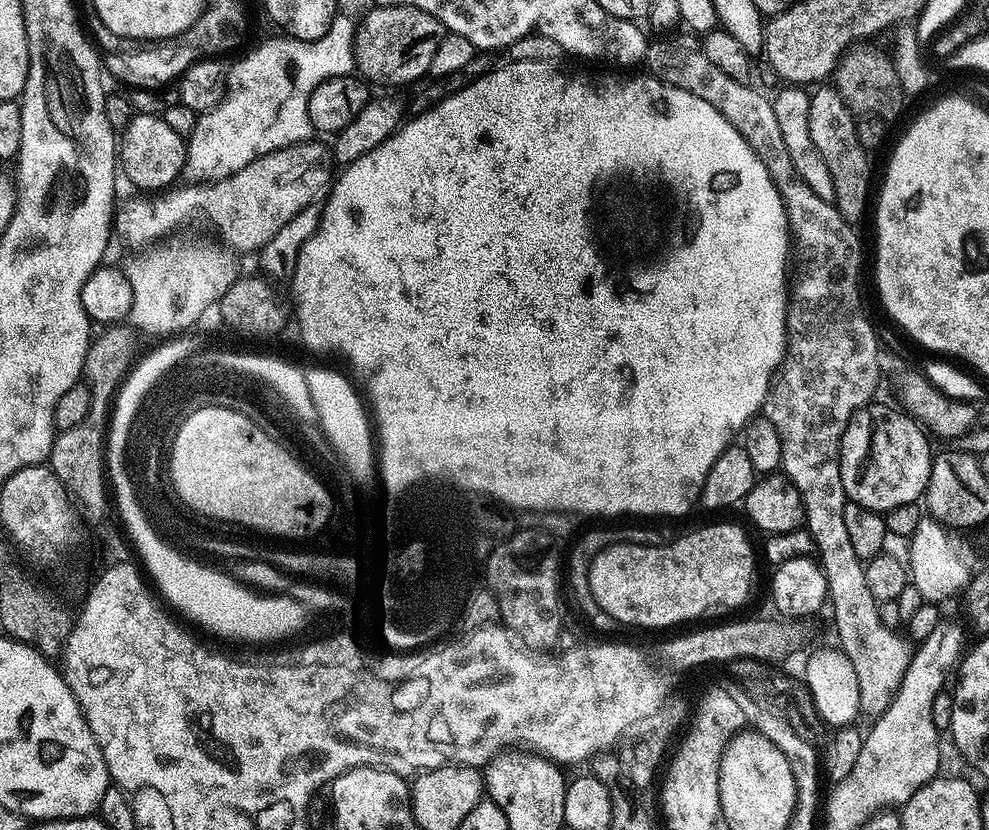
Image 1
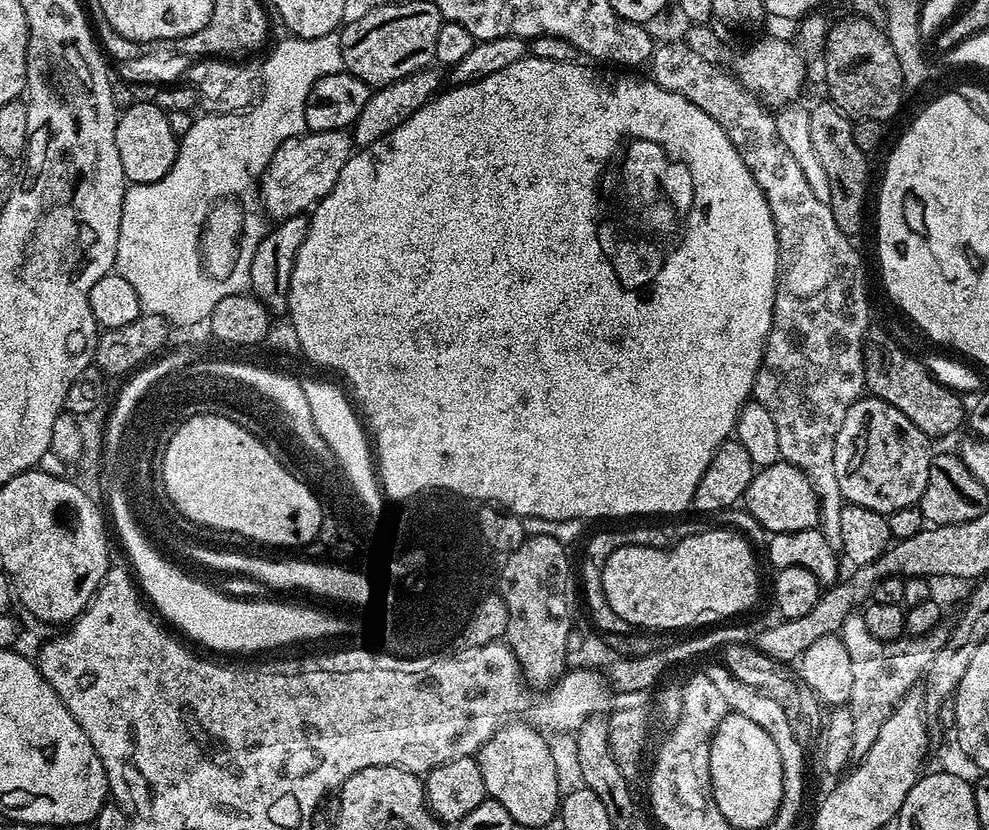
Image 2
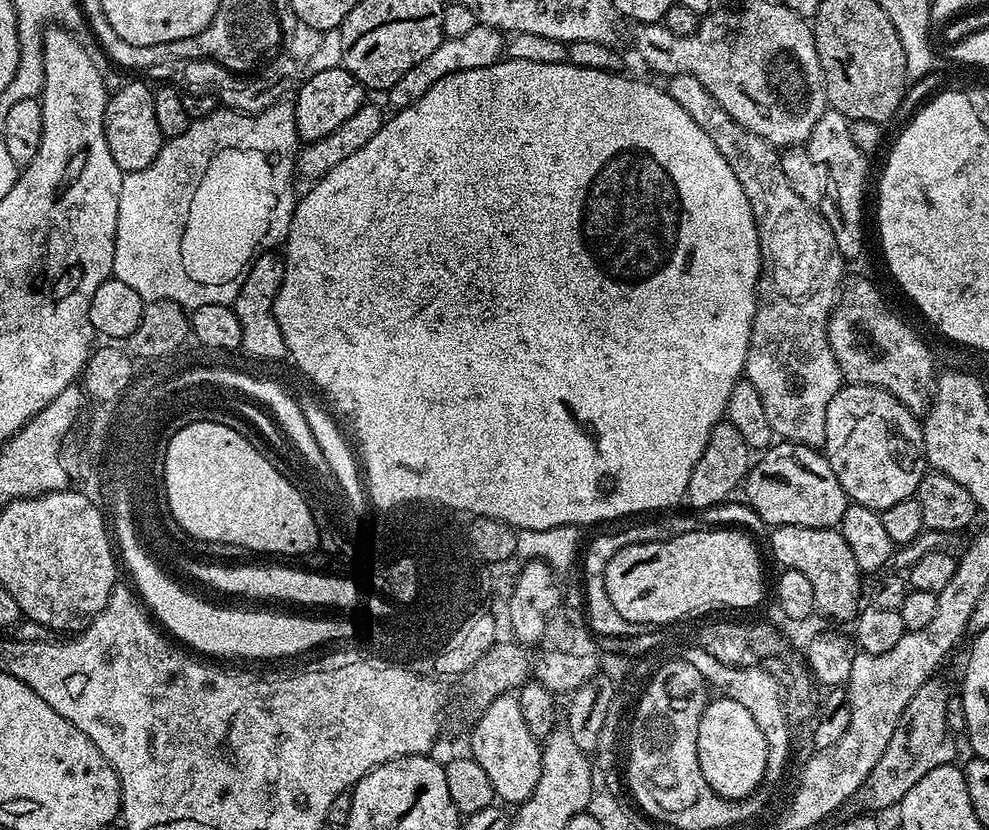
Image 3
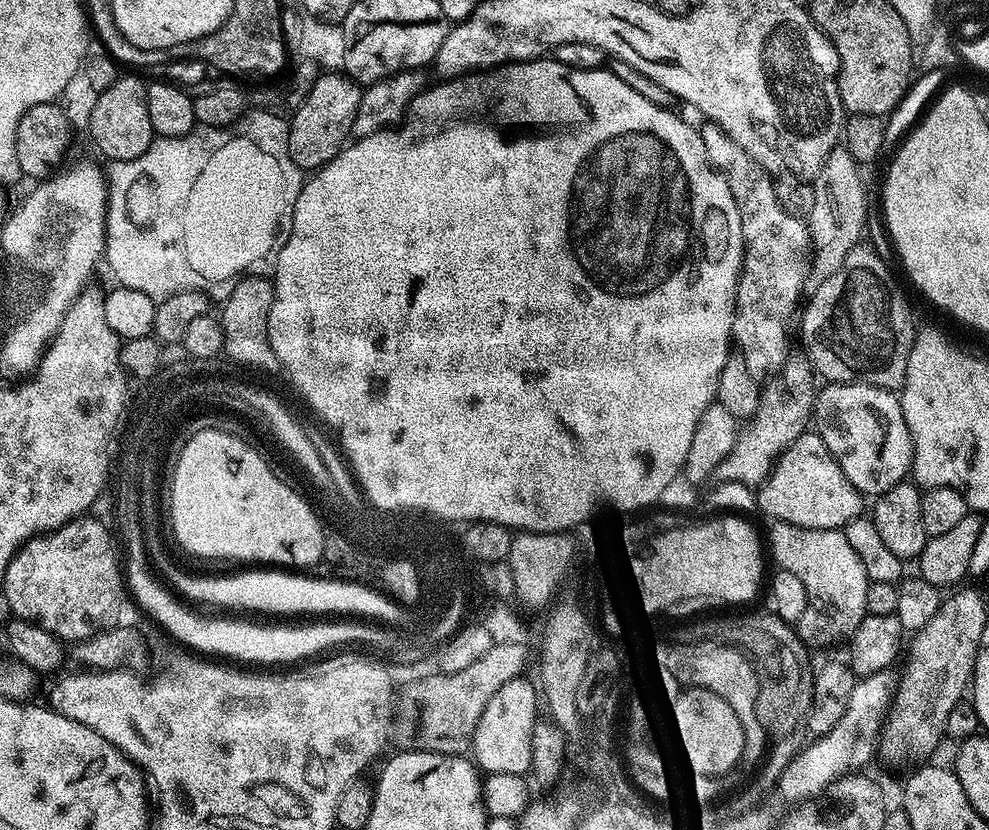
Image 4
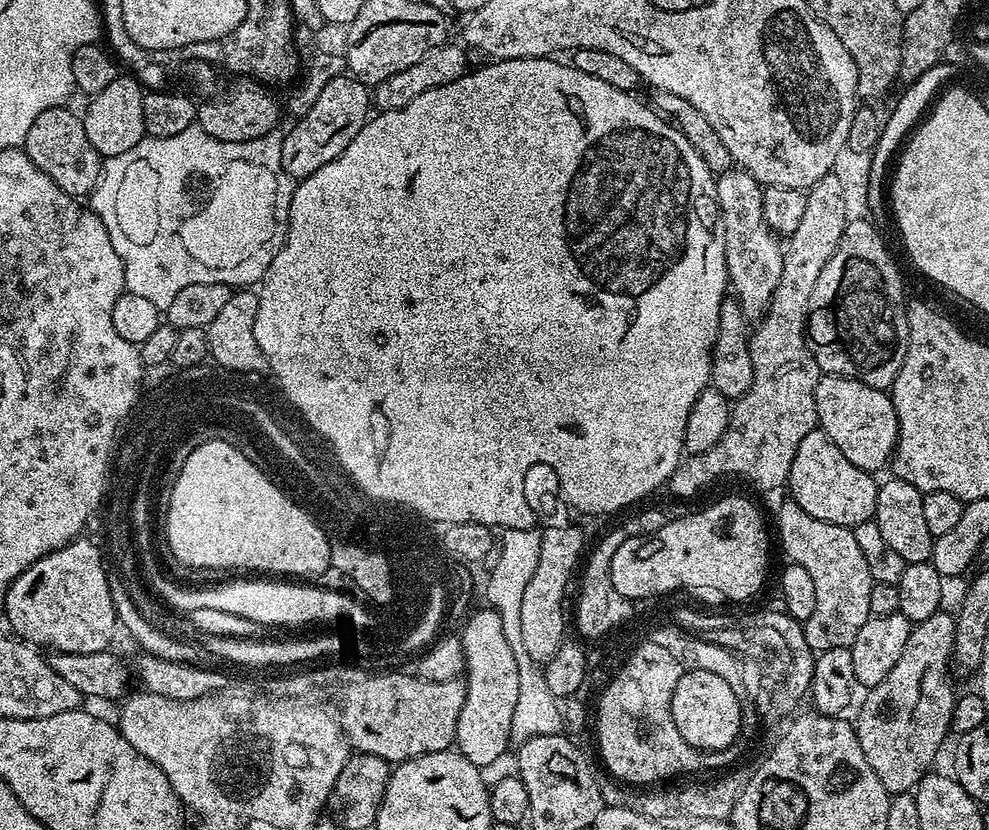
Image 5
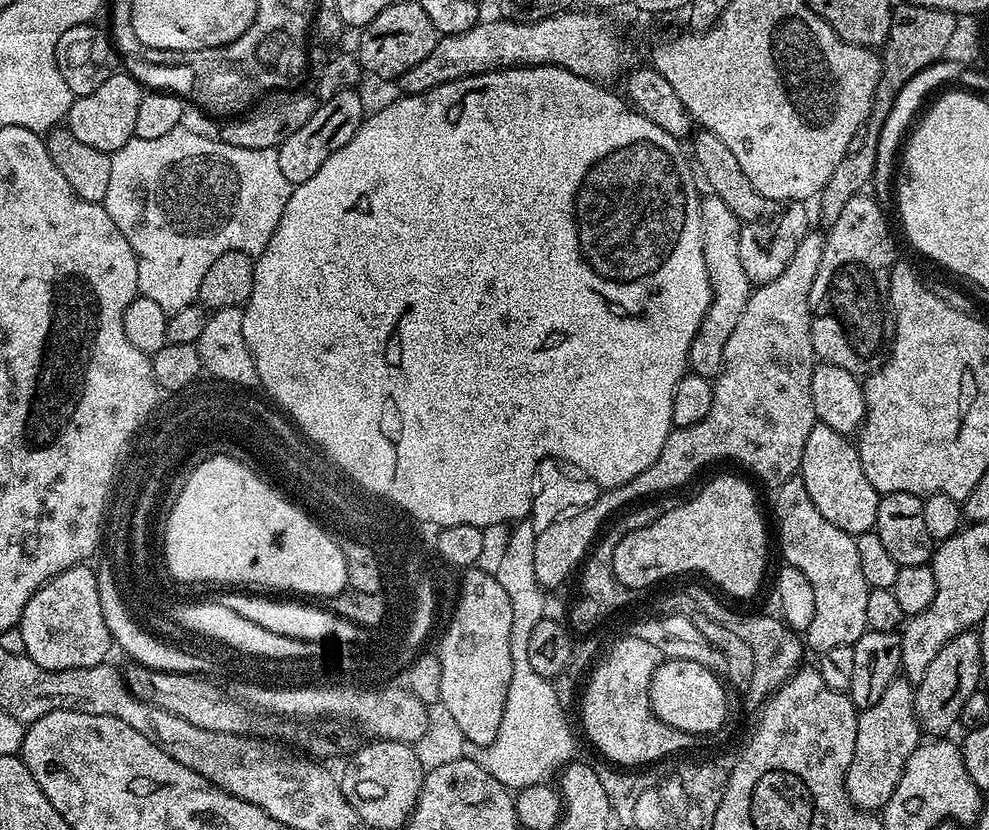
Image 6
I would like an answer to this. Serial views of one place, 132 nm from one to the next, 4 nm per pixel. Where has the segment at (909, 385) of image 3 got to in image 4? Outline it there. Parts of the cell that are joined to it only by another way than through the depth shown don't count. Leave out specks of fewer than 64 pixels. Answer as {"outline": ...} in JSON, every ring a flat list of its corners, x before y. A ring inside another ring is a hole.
{"outline":[[857,246,846,254,846,262,842,262,839,270,830,274,830,278,819,281,815,285,816,293,807,297,798,328,800,324,800,340,809,362,816,367,817,377,825,376,823,379,833,384,873,384,889,390,904,387,907,363,918,328,912,325,912,312,903,294,896,289,896,280,888,267,871,247]]}

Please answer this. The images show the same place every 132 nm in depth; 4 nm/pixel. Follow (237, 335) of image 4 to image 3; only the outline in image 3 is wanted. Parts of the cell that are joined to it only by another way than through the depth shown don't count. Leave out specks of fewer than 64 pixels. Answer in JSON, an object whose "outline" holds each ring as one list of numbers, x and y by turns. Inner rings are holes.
{"outline":[[272,250,262,252,253,260,234,301,238,322,242,326,240,348,242,352,253,356,256,360,280,360,288,356,288,347,282,338,282,330,278,326,274,314,274,302,278,290,282,286,283,277,283,255]]}

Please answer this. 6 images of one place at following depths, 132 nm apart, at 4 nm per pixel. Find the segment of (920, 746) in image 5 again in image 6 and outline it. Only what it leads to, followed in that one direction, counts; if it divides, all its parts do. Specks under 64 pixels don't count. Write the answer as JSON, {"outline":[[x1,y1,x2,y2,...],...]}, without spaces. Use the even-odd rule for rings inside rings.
{"outline":[[893,679,886,694,882,694,882,698,878,698,878,702,874,702,874,706,863,709,856,721,856,741,854,742,852,761,847,774,844,775,844,792,848,795,849,804,853,804,855,808,861,810,883,809,884,803,894,792,894,786,898,782,904,763,910,758,912,751,922,742,920,724,916,721,912,705,913,685,900,679]]}

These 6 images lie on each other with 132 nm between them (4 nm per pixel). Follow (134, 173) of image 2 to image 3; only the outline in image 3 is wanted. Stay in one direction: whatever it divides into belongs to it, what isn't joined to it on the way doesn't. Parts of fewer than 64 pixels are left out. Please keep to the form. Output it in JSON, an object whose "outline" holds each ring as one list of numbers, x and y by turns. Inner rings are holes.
{"outline":[[132,80,120,89,113,91,108,97,108,105,104,111,104,133,106,146,110,146,110,158,118,162,120,171,137,172,154,158,158,158,158,150,164,145,165,137,158,130,158,118,154,118,153,89,147,88,140,80]]}

